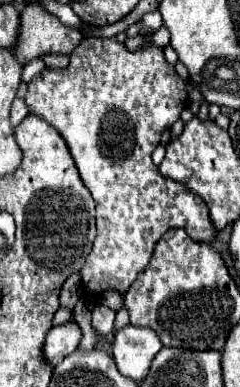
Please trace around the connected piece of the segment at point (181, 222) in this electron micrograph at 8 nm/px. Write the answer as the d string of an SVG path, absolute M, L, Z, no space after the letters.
M83 38L71 52L71 62L65 70L45 68L29 82L25 96L29 112L45 118L59 130L73 154L83 184L97 202L97 238L81 268L83 288L95 298L109 288L125 294L137 274L149 264L155 242L169 228L183 228L197 242L211 242L215 238L207 204L201 202L199 196L193 196L183 184L163 178L159 168L151 162L151 154L159 144L163 128L179 118L185 100L187 92L185 86L181 90L181 78L175 72L175 66L167 64L163 48L153 42L145 42L139 50L129 50L125 44L111 38Z

